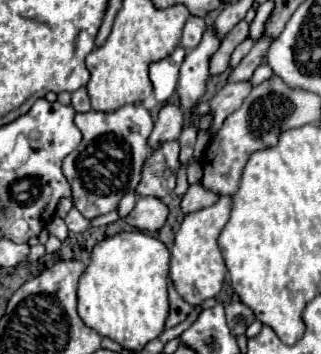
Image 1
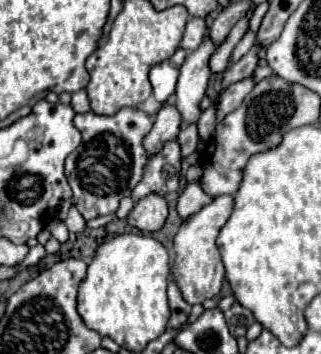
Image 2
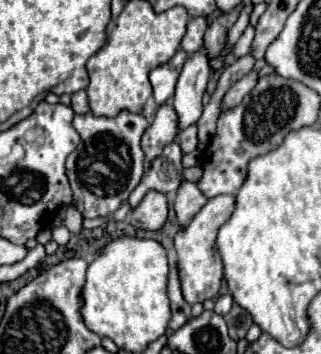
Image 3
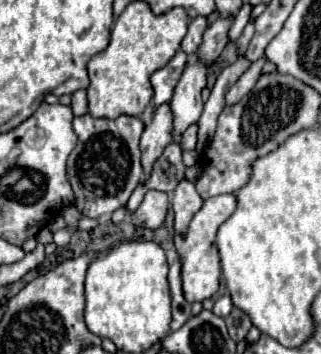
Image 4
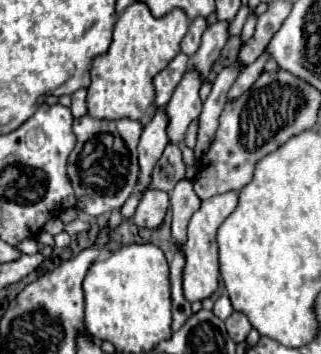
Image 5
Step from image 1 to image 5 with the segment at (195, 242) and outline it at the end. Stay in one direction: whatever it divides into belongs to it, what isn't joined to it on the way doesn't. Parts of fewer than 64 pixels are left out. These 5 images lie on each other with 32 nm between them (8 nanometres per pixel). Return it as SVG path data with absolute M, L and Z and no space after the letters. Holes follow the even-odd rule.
M226 192L226 194L212 196L212 198L204 200L202 206L200 206L200 210L192 216L192 220L188 224L188 238L186 238L186 242L178 244L180 252L186 258L182 278L184 278L184 296L186 296L188 302L210 298L216 292L216 288L218 288L220 264L218 264L216 230L236 210L236 204L238 204L238 194L236 192Z

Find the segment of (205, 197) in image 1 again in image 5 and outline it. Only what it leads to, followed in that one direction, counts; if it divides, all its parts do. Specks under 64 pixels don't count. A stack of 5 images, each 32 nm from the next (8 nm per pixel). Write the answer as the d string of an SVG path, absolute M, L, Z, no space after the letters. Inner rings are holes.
M180 180L176 188L172 190L170 202L172 202L172 212L174 212L172 214L172 238L182 244L186 236L186 226L192 214L200 208L202 200L194 192L194 186L190 180Z

